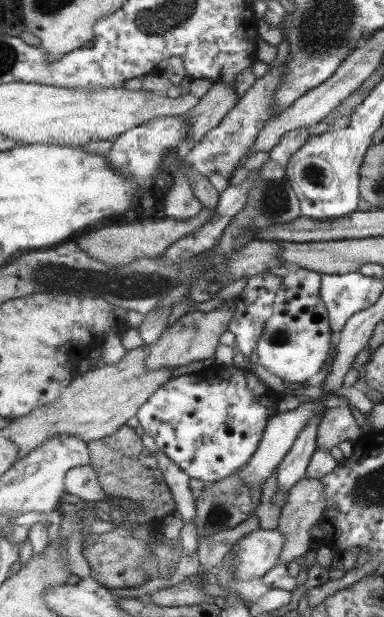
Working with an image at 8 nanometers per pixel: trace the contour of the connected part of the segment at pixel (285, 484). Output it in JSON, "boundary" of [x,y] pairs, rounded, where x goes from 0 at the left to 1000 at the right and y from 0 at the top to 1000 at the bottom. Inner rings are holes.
{"boundary":[[[839,676],[810,677],[794,695],[779,702],[758,728],[721,759],[721,796],[753,801],[758,789],[797,771],[805,749],[820,729],[826,729],[826,690],[836,686]]]}

